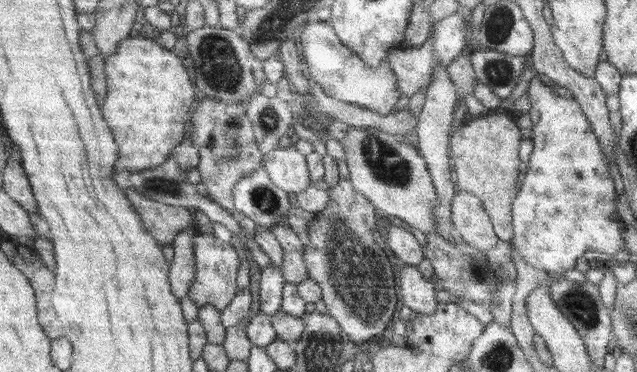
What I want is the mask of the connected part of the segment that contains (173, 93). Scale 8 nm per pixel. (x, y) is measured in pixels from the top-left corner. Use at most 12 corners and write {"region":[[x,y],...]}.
{"region":[[137,37],[106,55],[117,172],[157,168],[195,102],[173,51]]}

